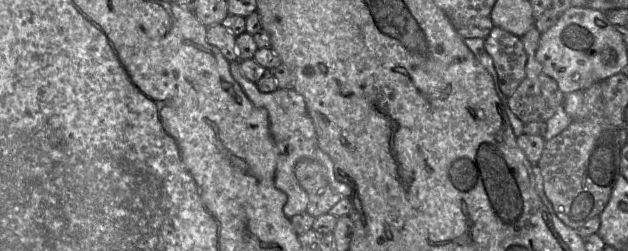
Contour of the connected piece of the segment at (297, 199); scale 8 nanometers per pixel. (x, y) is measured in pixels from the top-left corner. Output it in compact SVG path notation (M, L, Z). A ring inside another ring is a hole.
M239 61L230 62L230 73L251 103L268 112L270 132L277 147L274 185L287 195L287 201L283 207L284 215L290 219L292 216L306 211L307 208L308 194L299 185L294 174L294 165L298 160L312 160L320 163L334 192L341 197L351 198L351 186L337 178L334 163L319 147L315 127L307 112L304 98L294 89L278 88L271 93L259 91L256 84L243 75Z

